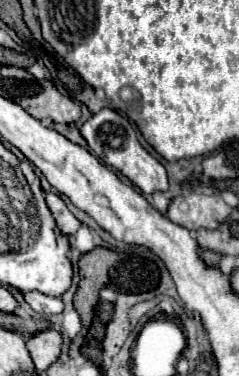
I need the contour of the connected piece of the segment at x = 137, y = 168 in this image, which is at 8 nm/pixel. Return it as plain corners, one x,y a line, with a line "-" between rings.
102,109
94,117
90,117
82,127
80,135
88,141
90,151
102,159
106,165
120,171
124,177
128,177
142,193
156,193
156,191
168,191
168,177
164,165
152,157
138,141
136,129
130,123
130,119
122,117
114,109

